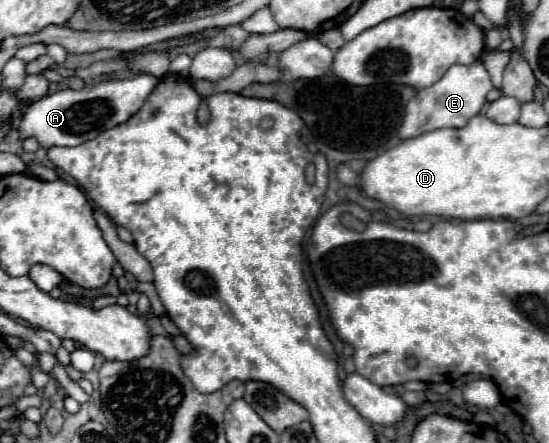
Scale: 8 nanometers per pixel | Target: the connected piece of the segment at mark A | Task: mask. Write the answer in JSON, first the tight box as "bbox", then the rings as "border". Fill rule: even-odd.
{"bbox":[19,75,157,149],"border":[[[133,75],[129,79],[113,79],[101,81],[83,89],[59,89],[49,97],[37,99],[25,113],[19,127],[21,139],[35,137],[41,147],[49,149],[53,145],[59,147],[75,147],[85,141],[95,139],[99,133],[113,129],[125,123],[131,115],[135,115],[149,93],[155,89],[157,77],[153,75]]]}

